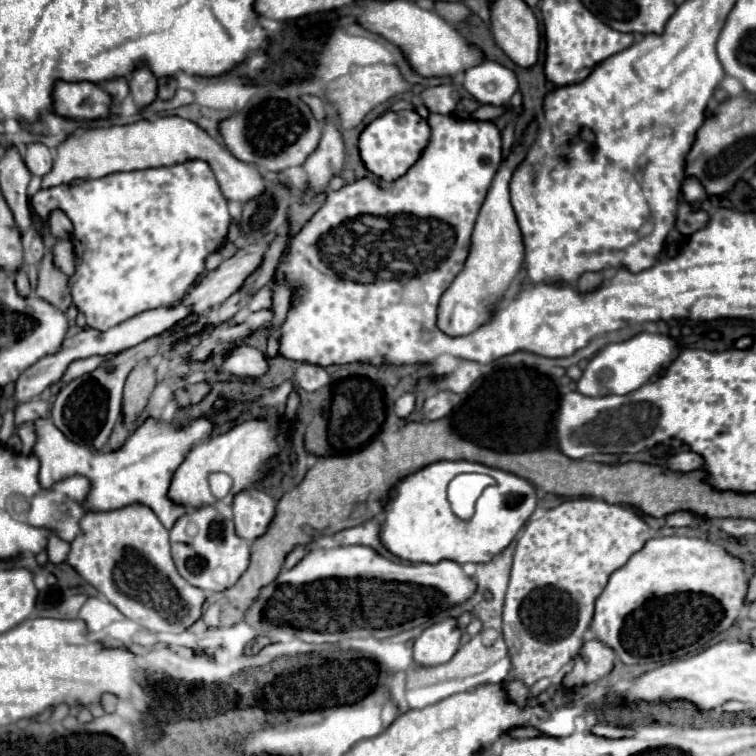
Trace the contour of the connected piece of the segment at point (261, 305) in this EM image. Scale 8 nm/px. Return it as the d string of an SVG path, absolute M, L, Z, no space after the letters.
M272 285L264 287L262 291L258 291L258 293L252 297L252 301L250 301L250 305L248 305L250 311L258 311L258 309L268 309L268 307L272 307L272 291L270 291L270 287L272 287Z

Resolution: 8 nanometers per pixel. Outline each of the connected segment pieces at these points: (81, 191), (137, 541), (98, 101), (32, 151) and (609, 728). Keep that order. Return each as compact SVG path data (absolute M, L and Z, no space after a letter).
M204 161L112 173L102 179L86 179L70 185L40 189L30 197L30 205L44 223L56 209L64 211L72 221L76 271L70 277L68 287L76 309L86 317L86 325L96 331L108 331L110 327L148 309L176 307L204 273L206 257L218 251L226 241L230 225L226 197L222 195L212 169Z
M132 503L114 511L100 511L100 513L86 513L80 519L80 533L72 541L72 549L68 555L68 563L98 591L102 591L110 603L114 603L128 619L136 621L150 633L182 633L190 625L194 625L202 615L202 603L206 601L208 593L202 589L192 587L186 579L180 577L176 565L170 557L170 543L168 531L156 517L156 513L142 503Z
M56 81L52 91L52 111L70 119L98 119L110 113L112 97L96 83Z
M28 143L24 147L24 161L26 161L26 167L30 169L32 175L36 177L42 177L50 171L52 167L52 149L48 149L44 143Z
M597 724L591 729L591 732L594 735L607 738L631 737L634 734L629 727L616 727L609 724Z

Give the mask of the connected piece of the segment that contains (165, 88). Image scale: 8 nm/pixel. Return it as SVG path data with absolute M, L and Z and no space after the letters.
M160 77L158 79L158 97L170 99L176 91L176 79L174 77Z

